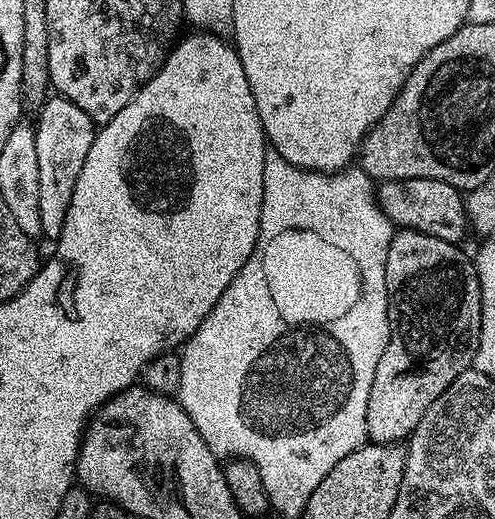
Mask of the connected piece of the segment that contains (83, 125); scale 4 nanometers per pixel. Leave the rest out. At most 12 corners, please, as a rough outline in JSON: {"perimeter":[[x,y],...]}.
{"perimeter":[[66,96],[35,119],[41,236],[55,242],[95,125]]}

